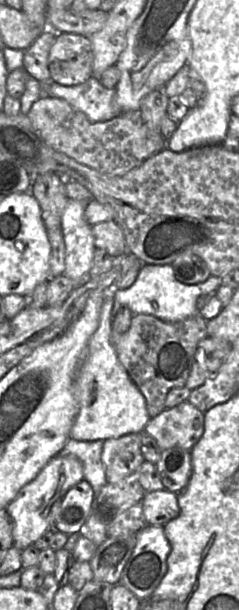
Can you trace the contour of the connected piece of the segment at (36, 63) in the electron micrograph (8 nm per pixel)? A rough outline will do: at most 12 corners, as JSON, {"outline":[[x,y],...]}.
{"outline":[[45,30],[24,53],[25,72],[50,83],[55,33]]}

